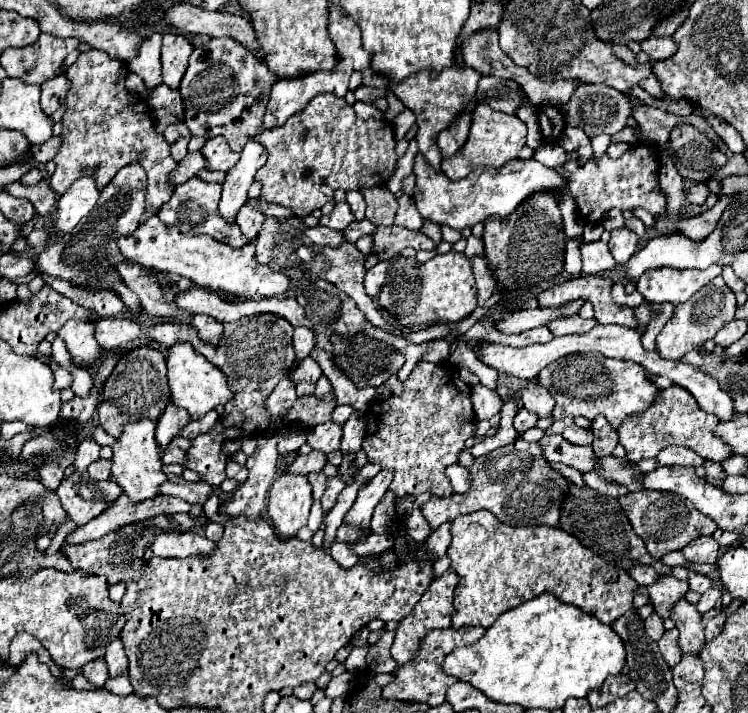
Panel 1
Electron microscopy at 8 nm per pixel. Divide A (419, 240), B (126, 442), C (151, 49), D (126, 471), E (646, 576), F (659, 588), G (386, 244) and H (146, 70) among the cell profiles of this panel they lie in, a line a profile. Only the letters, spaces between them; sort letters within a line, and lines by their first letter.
A G
B D
C H
E
F

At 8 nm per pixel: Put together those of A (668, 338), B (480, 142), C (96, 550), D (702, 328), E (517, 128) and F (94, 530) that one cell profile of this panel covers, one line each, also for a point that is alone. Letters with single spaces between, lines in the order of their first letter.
A D
B E
C
F

